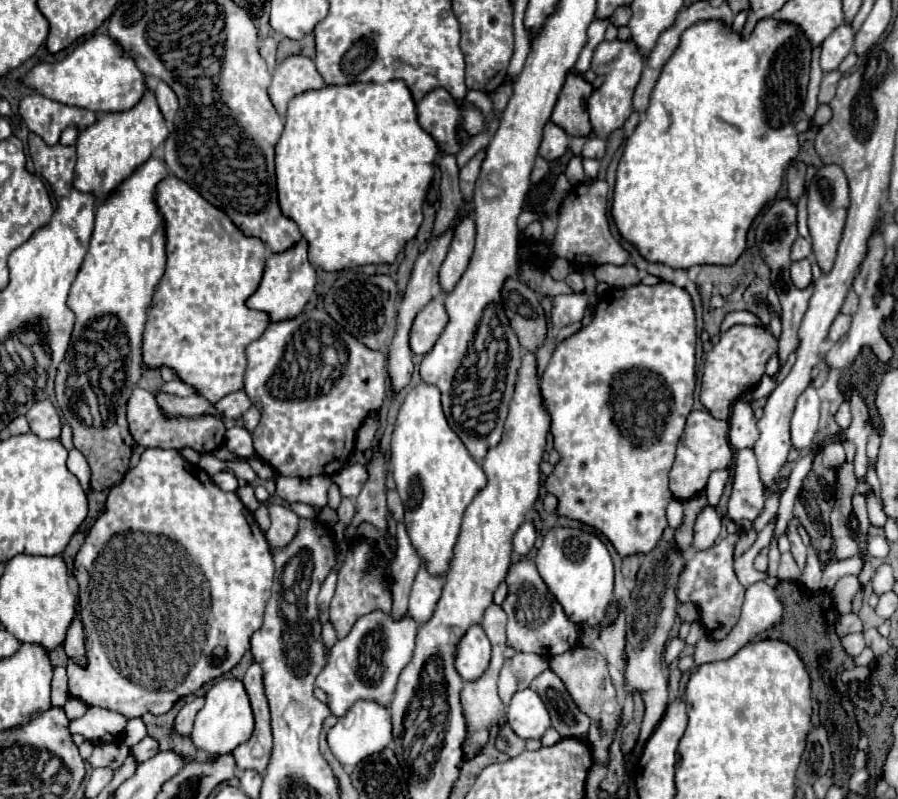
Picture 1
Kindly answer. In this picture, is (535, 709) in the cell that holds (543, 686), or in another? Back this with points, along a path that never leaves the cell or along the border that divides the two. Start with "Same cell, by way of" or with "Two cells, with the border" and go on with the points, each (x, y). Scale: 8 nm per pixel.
Two cells, with the border (530, 688), (533, 691), (535, 691), (537, 695), (539, 695), (541, 701), (545, 704), (545, 707), (547, 708), (547, 711), (550, 715), (552, 726)

